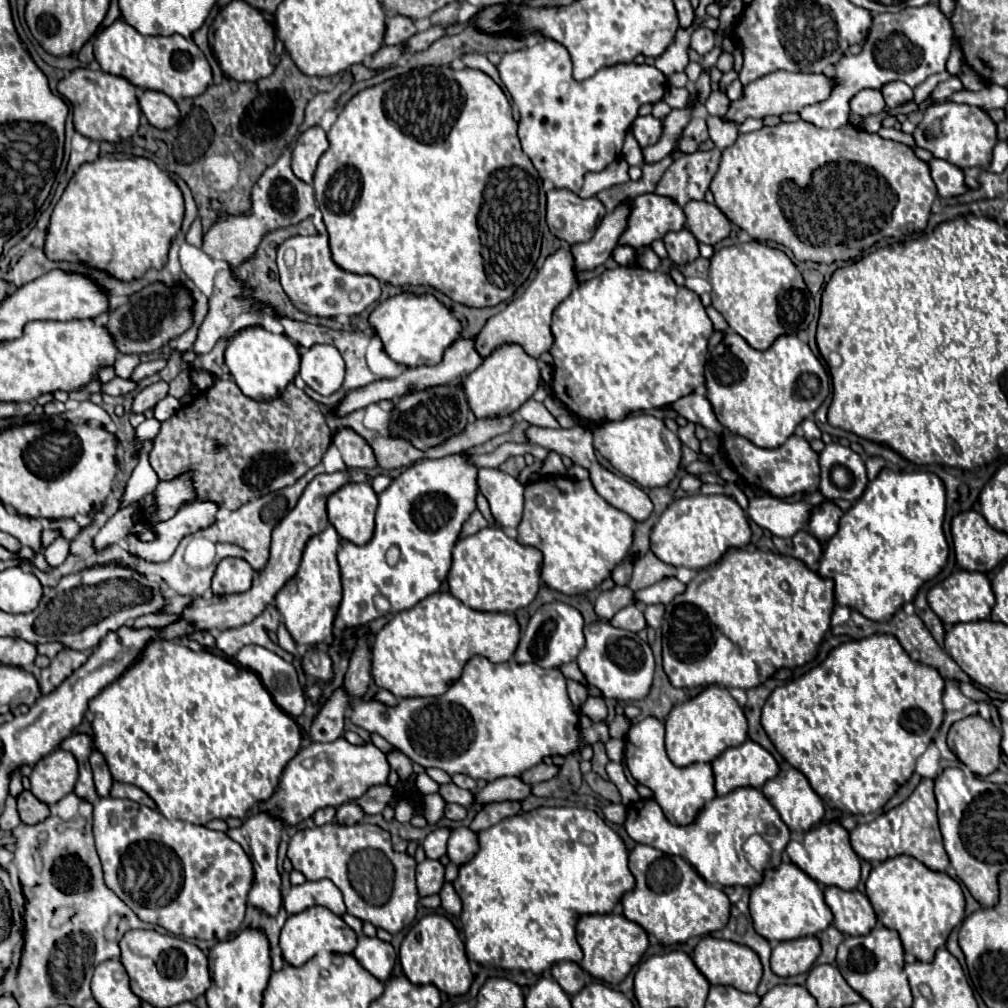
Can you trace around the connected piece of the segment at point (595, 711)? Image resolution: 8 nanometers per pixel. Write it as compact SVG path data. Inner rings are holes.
M589 696L587 702L581 706L581 712L587 714L593 722L603 722L607 718L608 711L603 696Z

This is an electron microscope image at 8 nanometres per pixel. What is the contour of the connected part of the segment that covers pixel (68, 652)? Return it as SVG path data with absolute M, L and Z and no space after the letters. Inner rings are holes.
M63 648L47 668L37 670L37 680L39 686L43 690L43 694L53 692L67 676L71 676L83 662L87 660L85 652L79 650L71 650L71 648Z

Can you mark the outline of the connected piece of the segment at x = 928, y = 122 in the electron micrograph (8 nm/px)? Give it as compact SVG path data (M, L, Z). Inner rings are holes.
M941 102L931 104L923 120L919 122L917 130L913 132L913 138L919 148L925 148L933 152L935 158L943 158L957 168L987 168L991 164L991 152L997 144L997 124L989 118L989 114L977 106L969 104L957 104L957 102Z

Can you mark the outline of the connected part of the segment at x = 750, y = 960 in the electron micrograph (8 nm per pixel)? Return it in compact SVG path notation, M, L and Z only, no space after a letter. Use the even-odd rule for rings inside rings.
M705 936L699 940L699 944L693 950L693 962L699 968L699 972L709 980L709 984L725 984L741 992L755 992L763 972L759 956L755 956L751 948L743 948L741 944L735 944L731 940L719 940L713 936Z

